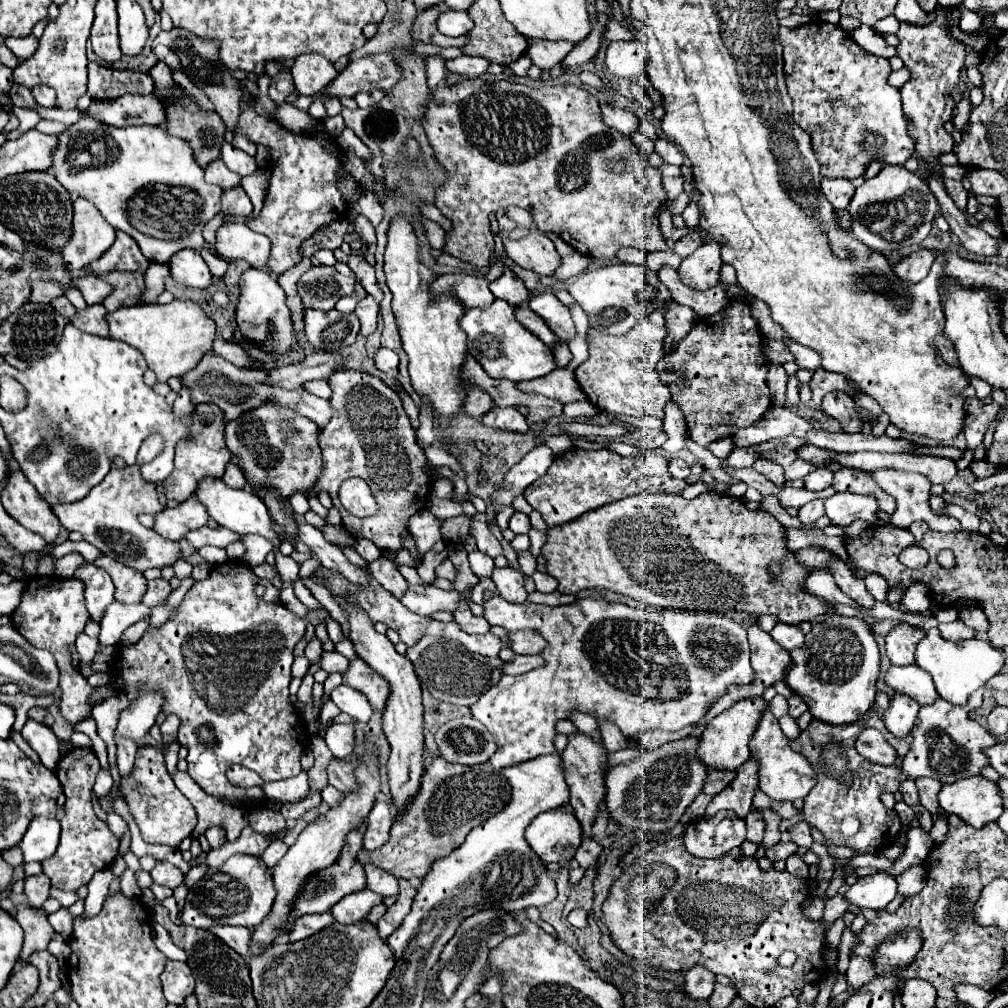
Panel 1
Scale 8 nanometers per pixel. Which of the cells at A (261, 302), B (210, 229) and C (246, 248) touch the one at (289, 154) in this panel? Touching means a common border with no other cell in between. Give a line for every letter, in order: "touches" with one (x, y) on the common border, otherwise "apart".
A: touches (270, 271)
B: apart
C: touches (263, 235)

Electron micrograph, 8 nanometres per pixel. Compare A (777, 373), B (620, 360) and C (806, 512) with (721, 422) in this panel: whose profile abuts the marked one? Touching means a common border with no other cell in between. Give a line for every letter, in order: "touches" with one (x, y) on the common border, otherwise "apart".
A: touches (767, 384)
B: touches (661, 378)
C: apart

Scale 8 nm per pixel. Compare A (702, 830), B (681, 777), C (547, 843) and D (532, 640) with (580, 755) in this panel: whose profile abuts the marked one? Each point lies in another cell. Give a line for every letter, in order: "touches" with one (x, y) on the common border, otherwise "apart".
A: apart
B: touches (604, 784)
C: touches (579, 823)
D: apart

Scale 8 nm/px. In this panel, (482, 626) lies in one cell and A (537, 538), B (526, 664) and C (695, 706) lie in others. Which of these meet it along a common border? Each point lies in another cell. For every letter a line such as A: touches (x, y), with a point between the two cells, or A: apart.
A: apart
B: apart
C: touches (486, 620)

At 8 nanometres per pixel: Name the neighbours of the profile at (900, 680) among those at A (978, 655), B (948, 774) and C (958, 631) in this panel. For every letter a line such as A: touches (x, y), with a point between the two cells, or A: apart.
A: touches (930, 676)
B: touches (929, 703)
C: apart

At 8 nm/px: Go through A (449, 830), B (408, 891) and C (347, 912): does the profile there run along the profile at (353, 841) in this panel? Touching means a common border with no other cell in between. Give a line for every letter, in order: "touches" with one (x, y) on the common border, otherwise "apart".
A: touches (358, 860)
B: apart
C: touches (347, 895)

